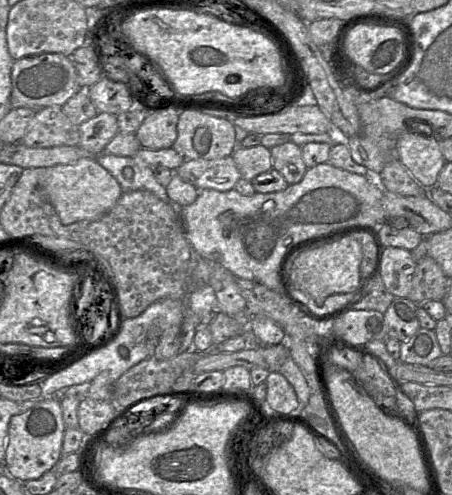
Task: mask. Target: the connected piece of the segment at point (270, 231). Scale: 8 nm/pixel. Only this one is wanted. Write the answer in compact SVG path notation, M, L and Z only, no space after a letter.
M328 162L308 168L302 180L283 191L241 195L234 188L228 191L199 190L197 199L181 207L181 218L193 251L210 261L220 263L236 277L261 283L275 292L282 293L277 276L279 263L296 247L341 229L354 227L378 230L386 222L382 206L384 189L371 179L340 168Z

